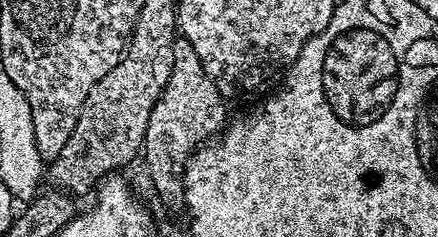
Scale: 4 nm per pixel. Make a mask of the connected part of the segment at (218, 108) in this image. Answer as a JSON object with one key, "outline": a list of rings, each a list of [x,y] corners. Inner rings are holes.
{"outline":[[[177,36],[170,46],[172,53],[172,70],[168,73],[168,82],[163,82],[160,97],[154,103],[154,111],[150,111],[150,123],[146,123],[146,139],[142,150],[142,162],[148,168],[148,181],[156,192],[156,197],[172,213],[183,214],[184,207],[184,168],[193,153],[209,139],[215,138],[223,130],[230,114],[224,106],[222,90],[216,86],[214,79],[206,75],[206,67],[202,67],[202,59],[198,59],[194,47],[185,37]]]}

